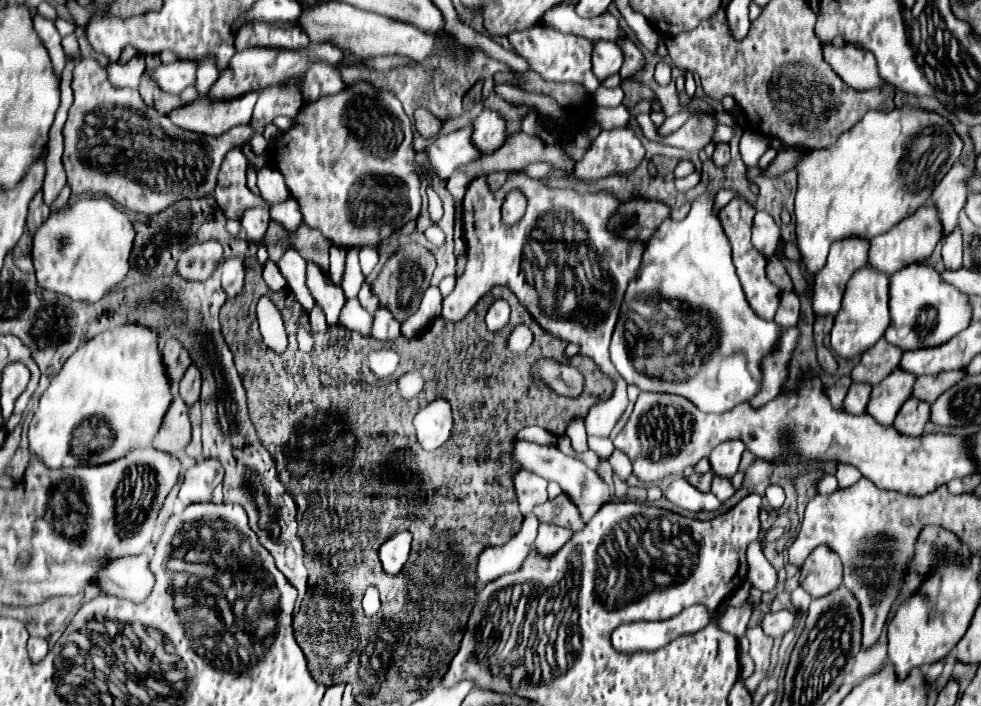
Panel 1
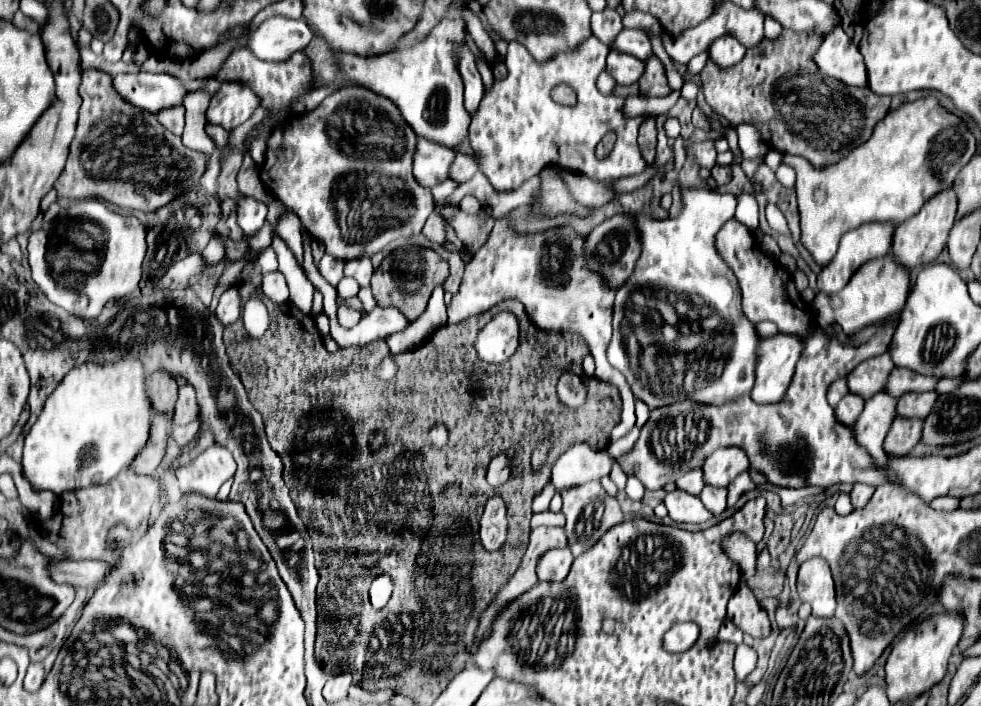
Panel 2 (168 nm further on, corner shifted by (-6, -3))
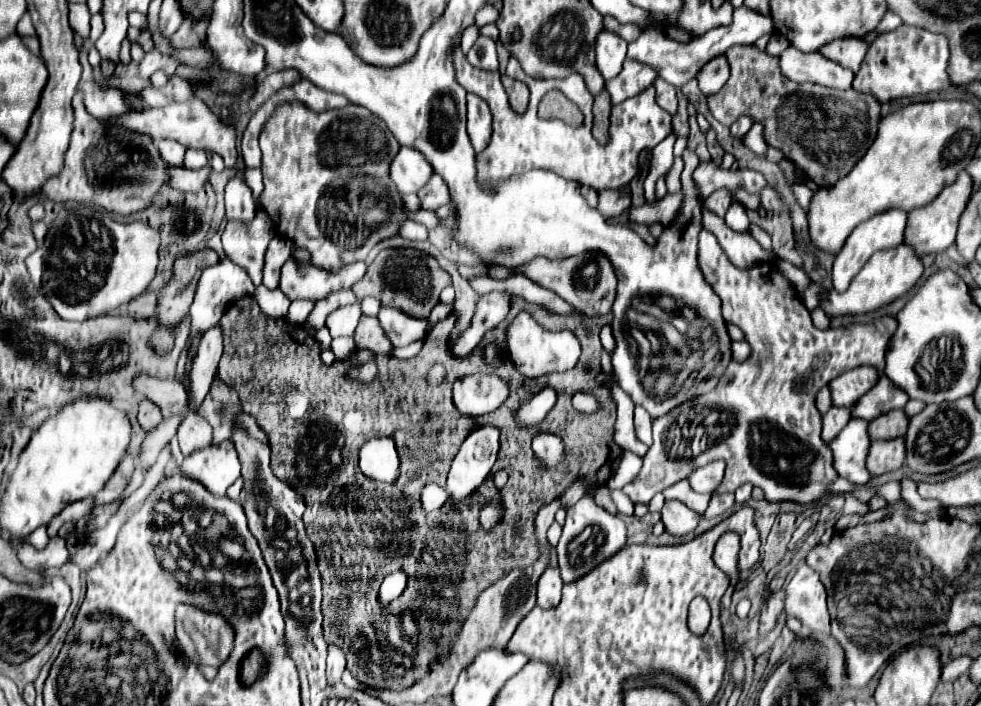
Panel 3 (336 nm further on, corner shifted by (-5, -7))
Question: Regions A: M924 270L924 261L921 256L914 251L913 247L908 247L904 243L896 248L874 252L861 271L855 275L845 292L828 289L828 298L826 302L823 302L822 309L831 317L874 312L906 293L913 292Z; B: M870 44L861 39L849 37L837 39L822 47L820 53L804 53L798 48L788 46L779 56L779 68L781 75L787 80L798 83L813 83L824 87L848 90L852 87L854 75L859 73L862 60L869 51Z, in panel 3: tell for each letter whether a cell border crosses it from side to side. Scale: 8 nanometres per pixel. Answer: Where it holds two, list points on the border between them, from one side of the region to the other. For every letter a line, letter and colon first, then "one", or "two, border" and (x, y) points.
A: one
B: two, border (819, 53), (846, 67), (854, 74)

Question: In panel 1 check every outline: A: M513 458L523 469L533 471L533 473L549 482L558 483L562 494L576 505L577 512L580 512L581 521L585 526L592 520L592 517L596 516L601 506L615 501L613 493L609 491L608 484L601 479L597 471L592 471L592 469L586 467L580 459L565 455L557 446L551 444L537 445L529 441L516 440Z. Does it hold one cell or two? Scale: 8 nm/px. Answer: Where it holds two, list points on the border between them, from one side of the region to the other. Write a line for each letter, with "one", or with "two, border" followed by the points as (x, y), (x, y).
A: one

